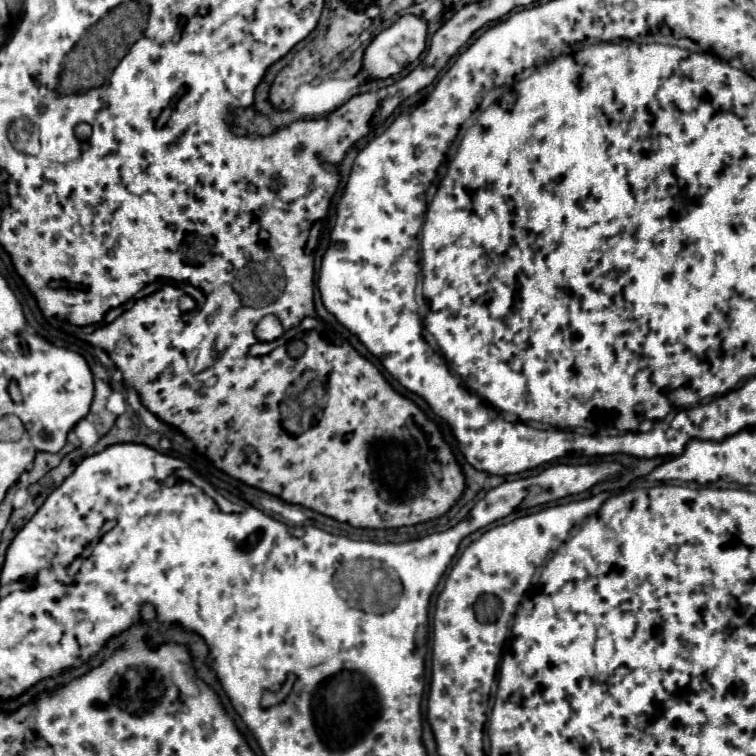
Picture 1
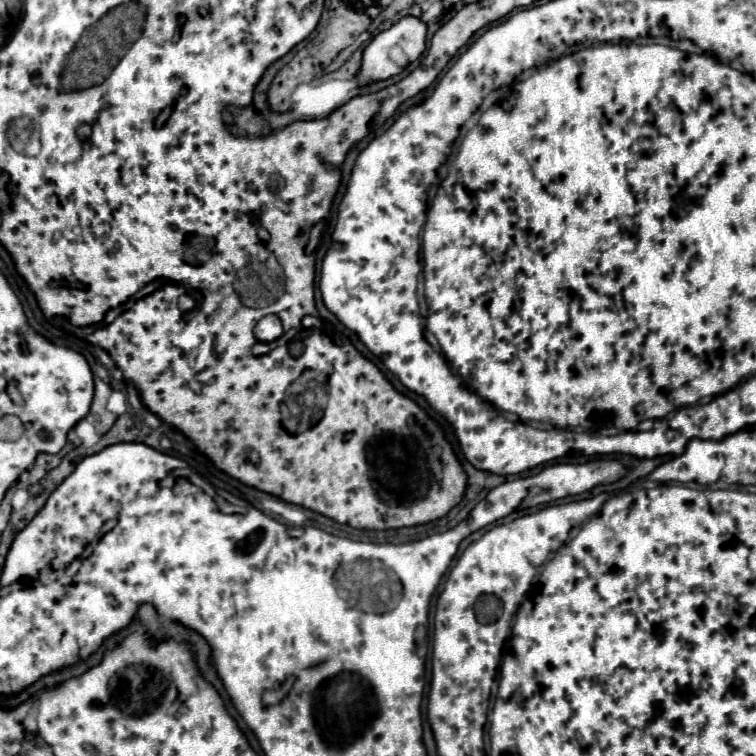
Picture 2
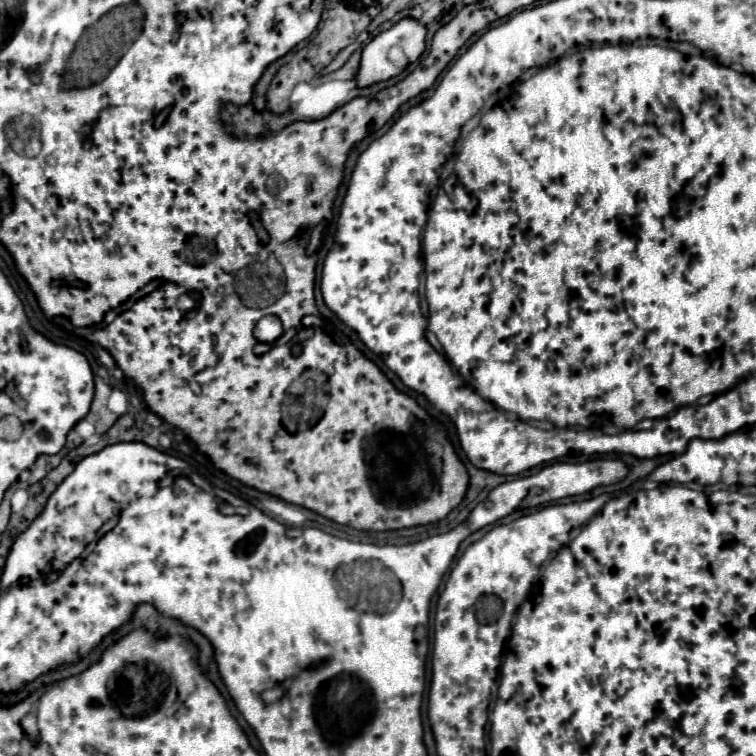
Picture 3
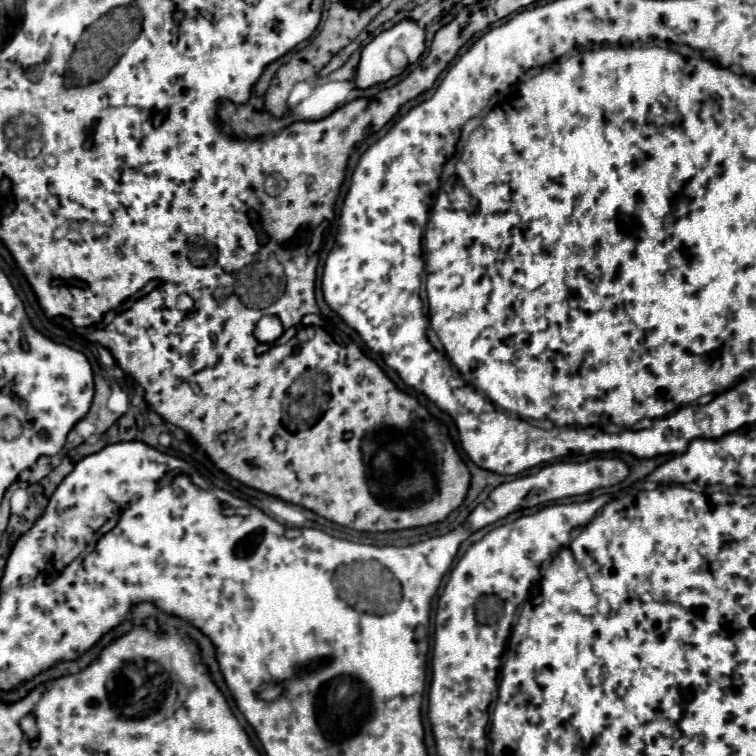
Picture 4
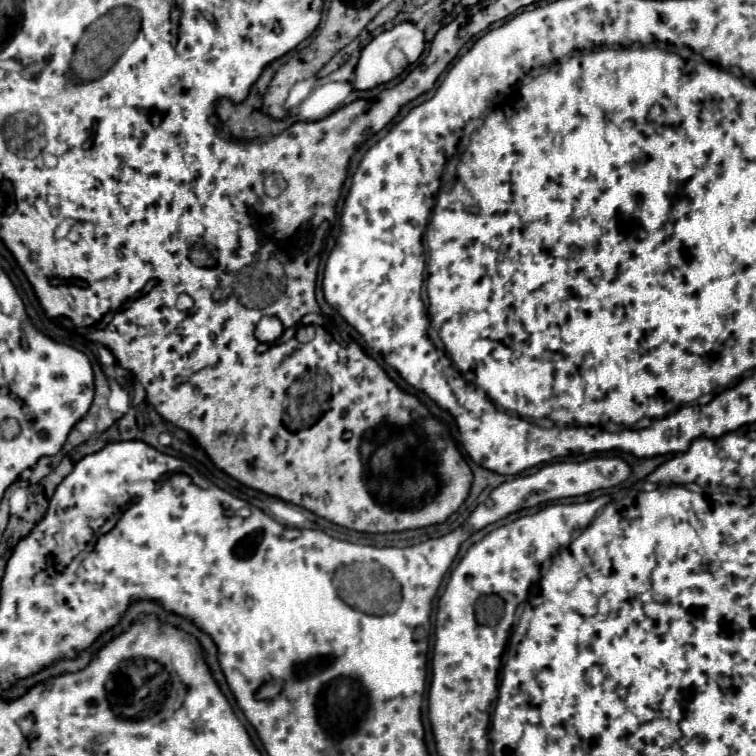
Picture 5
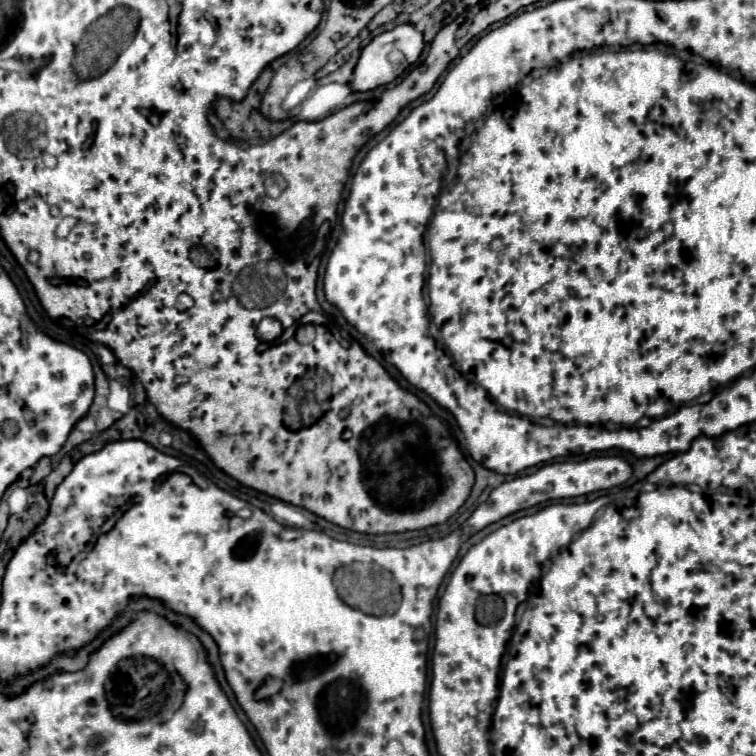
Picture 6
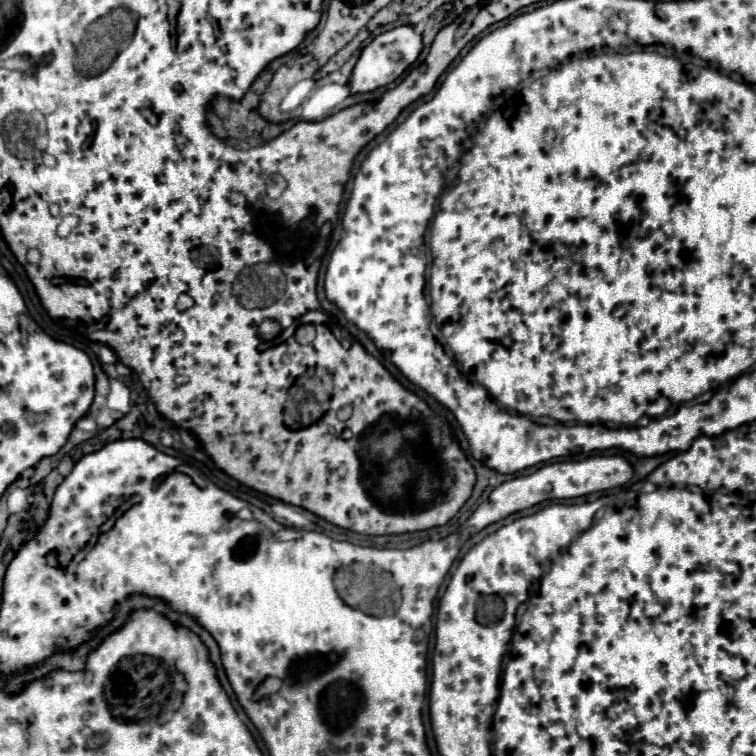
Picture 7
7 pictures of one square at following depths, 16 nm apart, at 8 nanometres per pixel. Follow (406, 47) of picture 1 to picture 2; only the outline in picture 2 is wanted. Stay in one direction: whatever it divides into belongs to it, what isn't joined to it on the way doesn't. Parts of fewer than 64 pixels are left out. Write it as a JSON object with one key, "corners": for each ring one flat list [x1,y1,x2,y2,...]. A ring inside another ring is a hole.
{"corners":[[402,16,396,24,392,24,388,30,380,32,364,50,362,56,362,68,360,68,360,84,368,84,374,80,386,80,390,76,396,76,402,72,402,68,424,52,426,48,426,24,416,16],[394,54,400,54,400,62,394,58]]}

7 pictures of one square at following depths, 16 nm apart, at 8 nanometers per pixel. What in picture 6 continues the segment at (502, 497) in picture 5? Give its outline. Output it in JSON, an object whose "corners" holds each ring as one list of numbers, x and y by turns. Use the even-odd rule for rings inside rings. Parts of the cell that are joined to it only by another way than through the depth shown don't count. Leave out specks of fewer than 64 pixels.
{"corners":[[594,456,594,458,582,460,582,462,546,464,530,476,518,476,510,482,500,484,498,488,494,488,490,492,490,500,480,504,472,512,472,534,480,532,482,528,486,528,492,522,498,522,498,520,510,516,512,512,518,512,518,510,524,510,524,508,530,508,530,506,536,506,536,504,542,504,542,502,548,502,548,500,574,498,574,496,590,494,594,490,614,488,618,484,624,484,630,476,632,476,632,468,620,456]]}

